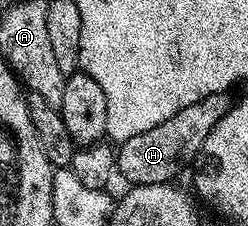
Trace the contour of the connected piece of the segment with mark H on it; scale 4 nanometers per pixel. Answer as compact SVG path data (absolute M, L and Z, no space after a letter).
M228 93L203 96L203 100L195 100L183 112L175 112L171 120L163 120L163 124L155 124L151 132L139 132L139 136L131 136L131 140L120 143L116 147L115 170L126 178L126 183L134 186L143 184L159 184L160 182L173 182L176 174L184 166L194 165L197 153L202 150L207 135L223 116L227 116L231 105Z

